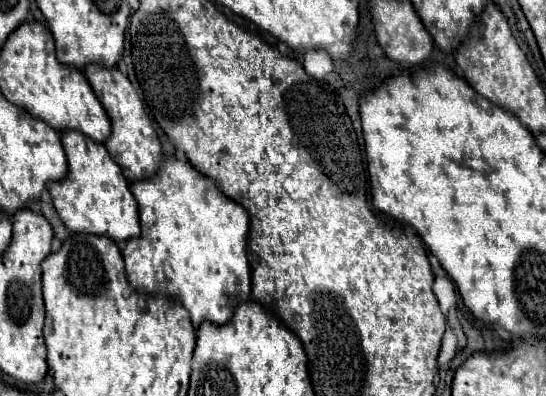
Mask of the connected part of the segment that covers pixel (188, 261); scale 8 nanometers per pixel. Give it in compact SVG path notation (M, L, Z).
M164 157L158 171L150 179L138 179L130 183L130 189L140 209L140 235L128 239L122 255L126 261L126 273L134 287L146 291L158 291L182 301L190 311L194 327L204 319L224 325L234 309L250 299L250 263L248 263L248 227L250 219L244 207L226 197L212 179L194 169L188 159Z

